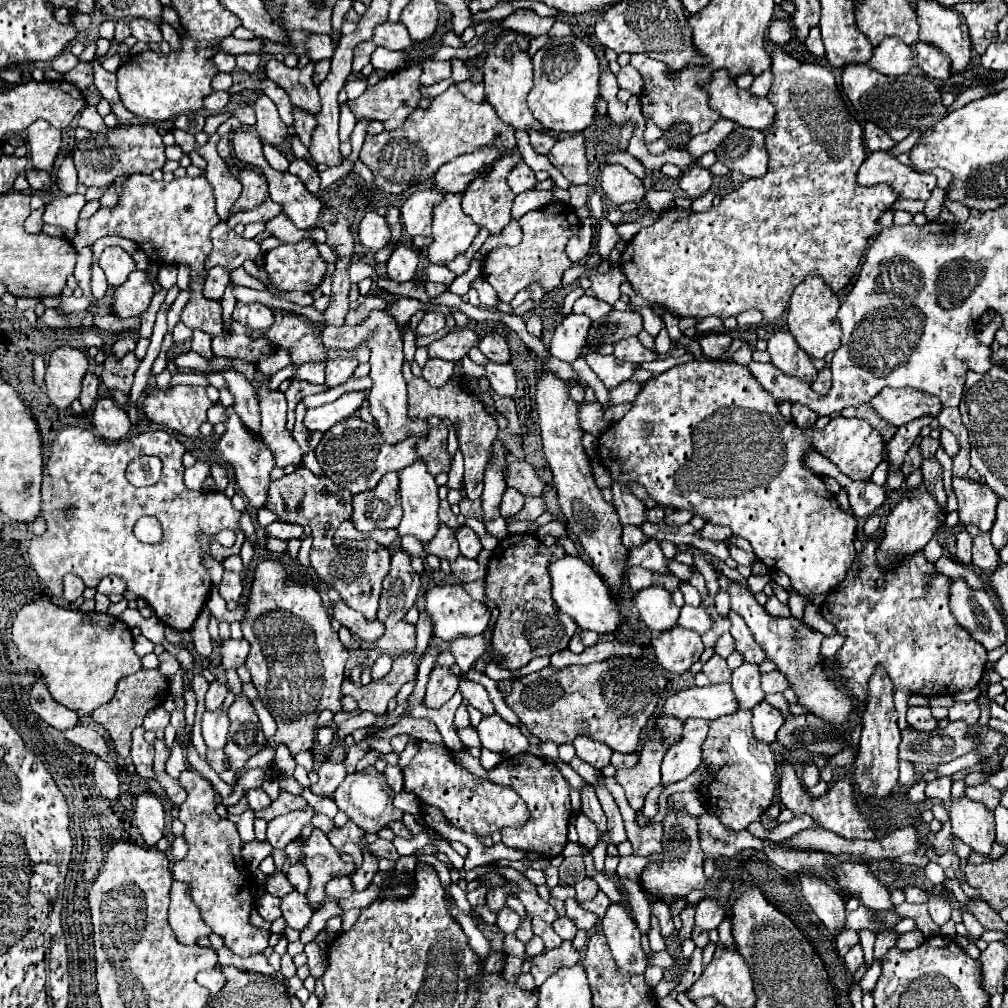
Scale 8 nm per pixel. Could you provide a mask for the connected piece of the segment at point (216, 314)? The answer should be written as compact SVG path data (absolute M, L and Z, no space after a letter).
M200 280L192 282L194 294L190 296L184 312L182 322L192 330L208 332L210 336L222 334L222 306L216 300L208 300L202 296L202 284Z

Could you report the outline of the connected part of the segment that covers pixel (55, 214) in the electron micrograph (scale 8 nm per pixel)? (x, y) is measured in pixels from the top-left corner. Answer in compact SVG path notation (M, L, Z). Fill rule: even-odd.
M82 194L54 198L44 210L44 222L62 226L64 236L72 240L76 236L76 222L78 222L78 216L80 216L80 210L84 204L86 204L86 200Z

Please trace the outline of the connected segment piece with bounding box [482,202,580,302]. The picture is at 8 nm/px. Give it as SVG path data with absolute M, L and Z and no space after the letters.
M550 202L548 206L540 210L526 212L520 218L520 226L522 226L524 238L518 246L494 248L488 256L484 256L484 262L482 262L482 276L496 290L502 302L510 302L522 288L526 288L534 280L542 282L546 292L560 286L564 270L572 266L572 260L566 256L566 242L578 232L580 222L570 204Z

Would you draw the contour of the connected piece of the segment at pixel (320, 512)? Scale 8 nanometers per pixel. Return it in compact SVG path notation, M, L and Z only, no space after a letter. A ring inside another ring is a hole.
M308 468L284 474L272 480L268 486L268 500L264 508L276 512L278 520L310 526L314 534L310 566L316 572L318 582L324 590L336 588L342 600L352 608L362 612L366 618L376 618L378 598L382 590L382 578L390 568L390 550L372 538L366 540L344 540L344 544L334 542L334 532L346 520L352 520L352 494L350 490L338 488L326 476L316 476Z

